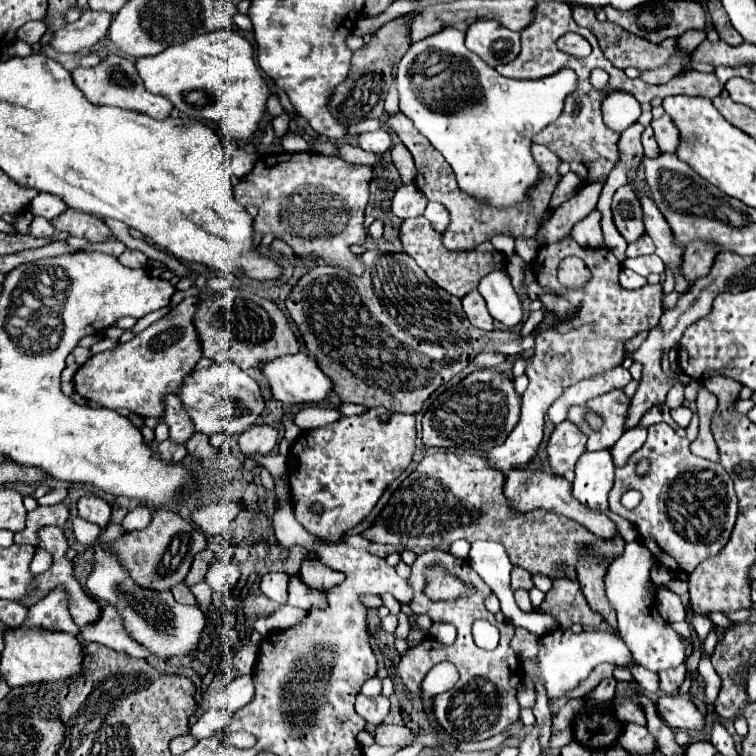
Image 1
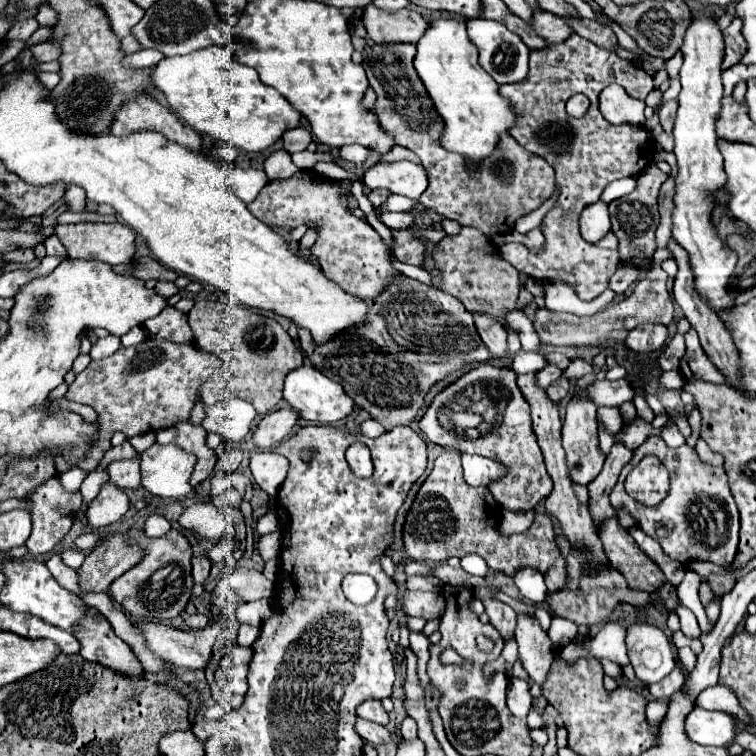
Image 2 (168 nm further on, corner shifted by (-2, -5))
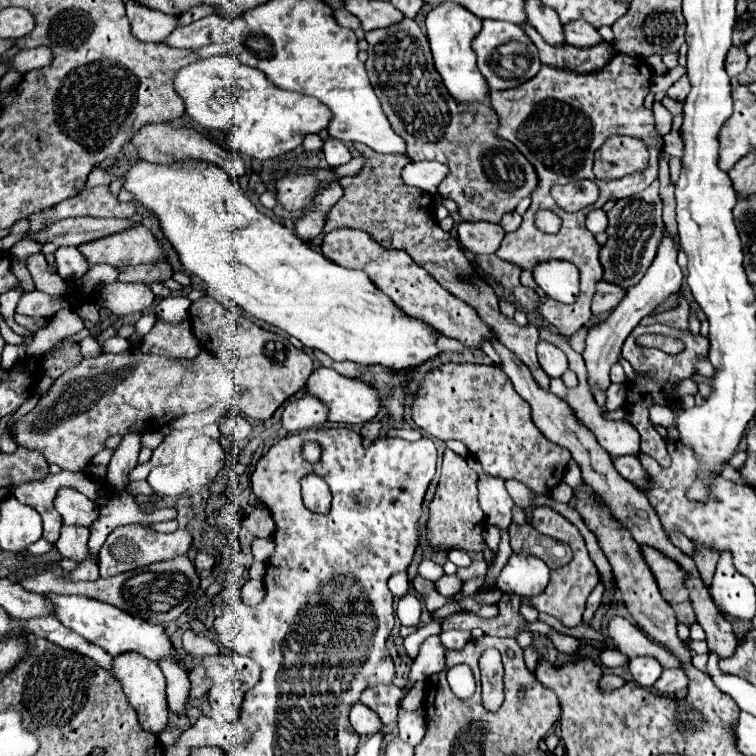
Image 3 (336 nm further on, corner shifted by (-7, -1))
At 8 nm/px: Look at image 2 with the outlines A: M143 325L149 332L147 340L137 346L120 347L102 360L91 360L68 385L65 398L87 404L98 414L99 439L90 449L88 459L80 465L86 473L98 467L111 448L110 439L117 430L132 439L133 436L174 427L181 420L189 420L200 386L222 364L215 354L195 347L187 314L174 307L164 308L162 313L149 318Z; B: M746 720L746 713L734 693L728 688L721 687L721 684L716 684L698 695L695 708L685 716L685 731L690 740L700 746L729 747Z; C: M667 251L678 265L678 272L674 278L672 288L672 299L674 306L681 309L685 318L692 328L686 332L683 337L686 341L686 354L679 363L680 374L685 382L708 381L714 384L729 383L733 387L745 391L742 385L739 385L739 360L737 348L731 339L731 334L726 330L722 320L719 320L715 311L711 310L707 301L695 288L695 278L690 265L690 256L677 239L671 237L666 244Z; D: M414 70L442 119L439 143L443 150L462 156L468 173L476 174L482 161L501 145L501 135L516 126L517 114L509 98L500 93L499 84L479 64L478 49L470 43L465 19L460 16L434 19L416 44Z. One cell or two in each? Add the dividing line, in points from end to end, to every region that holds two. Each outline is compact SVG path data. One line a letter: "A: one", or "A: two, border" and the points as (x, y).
A: two, border (149, 337), (168, 338), (176, 342), (192, 343)
B: two, border (695, 705), (710, 710), (723, 710), (742, 722)
C: two, border (693, 327), (702, 349), (726, 377), (727, 382)
D: one

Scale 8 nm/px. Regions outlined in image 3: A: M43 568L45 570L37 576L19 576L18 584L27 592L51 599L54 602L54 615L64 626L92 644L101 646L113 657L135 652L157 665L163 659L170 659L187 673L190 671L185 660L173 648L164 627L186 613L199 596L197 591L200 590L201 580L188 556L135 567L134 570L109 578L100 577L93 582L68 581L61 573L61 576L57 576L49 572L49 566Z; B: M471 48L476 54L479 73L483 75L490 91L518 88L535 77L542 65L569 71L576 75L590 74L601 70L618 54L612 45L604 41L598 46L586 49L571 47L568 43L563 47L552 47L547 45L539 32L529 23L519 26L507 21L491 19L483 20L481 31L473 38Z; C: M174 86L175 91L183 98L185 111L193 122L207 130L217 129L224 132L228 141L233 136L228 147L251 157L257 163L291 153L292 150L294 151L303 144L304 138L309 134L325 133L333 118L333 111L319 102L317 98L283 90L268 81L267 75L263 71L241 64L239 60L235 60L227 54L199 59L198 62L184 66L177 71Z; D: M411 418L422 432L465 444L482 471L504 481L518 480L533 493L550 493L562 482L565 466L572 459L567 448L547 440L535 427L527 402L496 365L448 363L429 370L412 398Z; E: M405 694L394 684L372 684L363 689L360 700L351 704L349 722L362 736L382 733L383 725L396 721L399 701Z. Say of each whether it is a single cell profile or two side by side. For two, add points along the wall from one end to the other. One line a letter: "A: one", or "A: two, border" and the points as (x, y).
A: two, border (43, 594), (84, 595), (115, 605), (149, 622), (163, 625)
B: two, border (522, 26), (522, 29), (530, 37), (537, 49), (542, 64)
C: one
D: one
E: two, border (360, 700), (373, 712), (384, 724)

